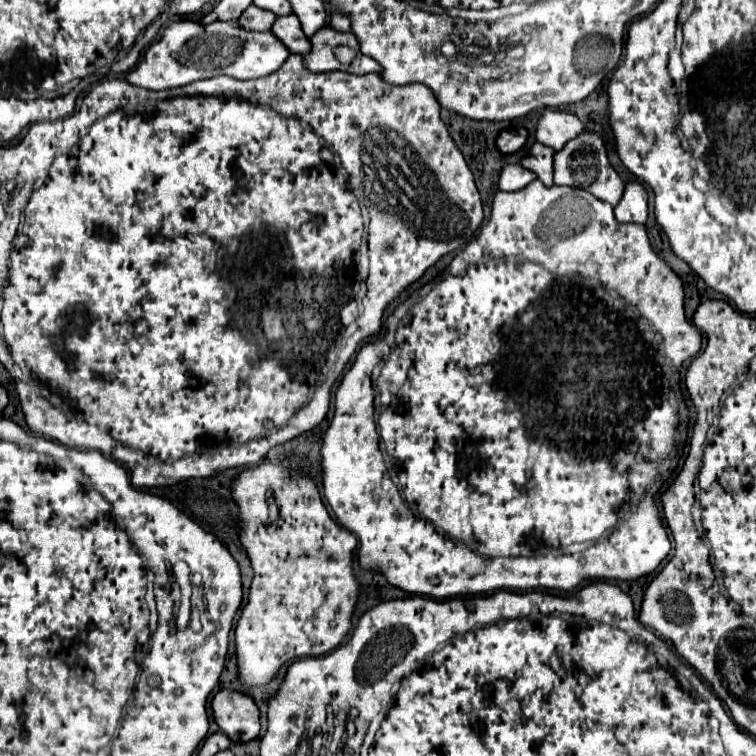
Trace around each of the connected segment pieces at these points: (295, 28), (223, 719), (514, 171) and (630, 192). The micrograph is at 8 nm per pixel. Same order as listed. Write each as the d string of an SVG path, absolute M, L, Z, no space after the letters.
M294 14L276 18L276 22L272 24L272 30L270 32L276 38L280 38L280 42L292 54L308 54L310 52L310 40L302 32L302 26L300 26L300 22L298 22L298 18Z
M220 690L212 700L214 720L232 742L250 742L260 732L260 712L248 694Z
M506 164L500 172L500 178L498 178L498 188L504 190L504 192L516 192L520 188L524 188L526 184L530 184L536 176L522 168L520 164Z
M628 182L620 204L614 208L618 222L646 224L648 220L648 194L640 182Z

